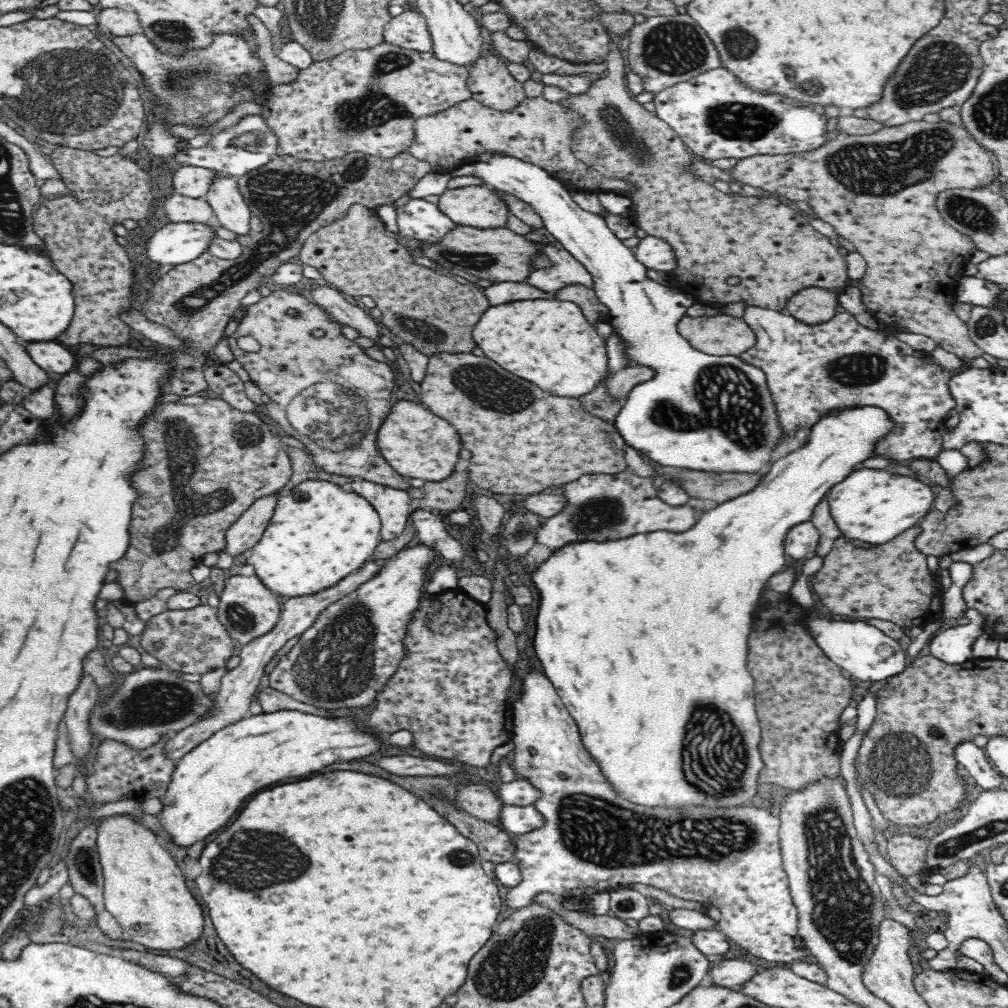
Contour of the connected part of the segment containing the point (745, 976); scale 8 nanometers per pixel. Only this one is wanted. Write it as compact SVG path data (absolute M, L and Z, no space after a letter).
M722 960L720 964L712 964L706 984L716 984L716 986L726 986L726 988L736 988L746 984L750 978L758 974L758 966L752 962L744 960Z

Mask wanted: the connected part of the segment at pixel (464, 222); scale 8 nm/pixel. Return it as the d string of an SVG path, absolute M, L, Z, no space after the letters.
M468 186L446 190L440 196L438 208L458 226L468 228L504 228L510 208L500 192L490 186Z

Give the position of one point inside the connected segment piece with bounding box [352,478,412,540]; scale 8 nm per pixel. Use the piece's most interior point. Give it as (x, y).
(393, 505)

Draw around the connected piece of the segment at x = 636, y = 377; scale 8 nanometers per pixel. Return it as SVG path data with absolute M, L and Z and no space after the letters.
M628 366L624 370L614 372L608 380L606 380L606 388L608 388L608 396L616 398L616 400L624 400L630 396L630 390L646 380L652 380L656 376L656 372L648 366Z

